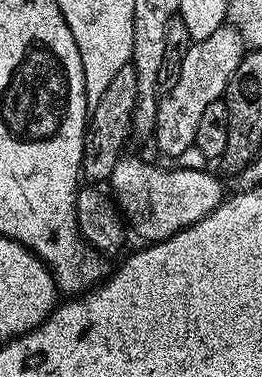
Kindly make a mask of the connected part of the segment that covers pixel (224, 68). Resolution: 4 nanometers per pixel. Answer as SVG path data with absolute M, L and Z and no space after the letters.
M217 25L210 31L213 32L203 36L198 43L197 40L190 42L175 85L160 96L161 104L155 107L157 147L169 155L181 155L189 146L194 146L201 115L207 113L207 105L218 102L224 96L225 84L235 73L243 54L241 33L235 27Z

